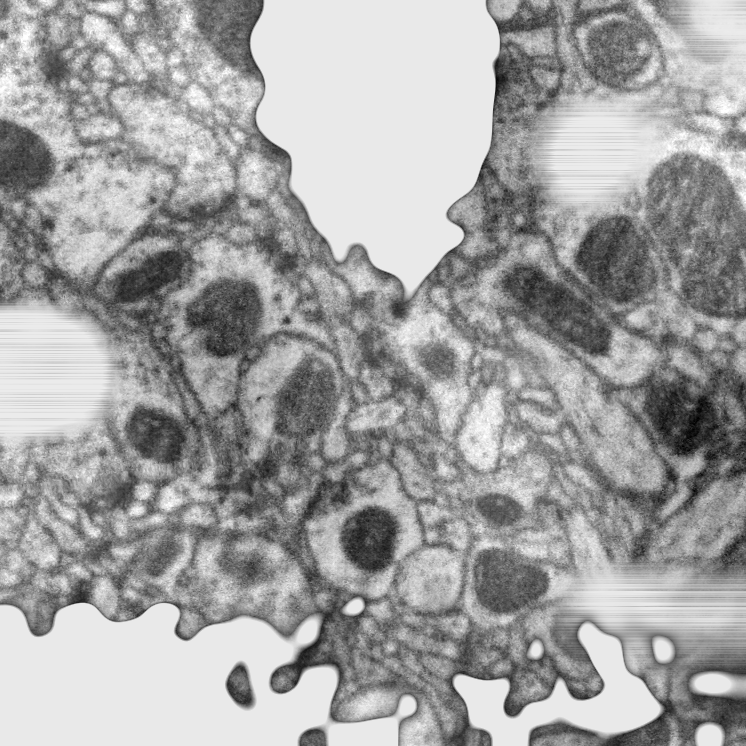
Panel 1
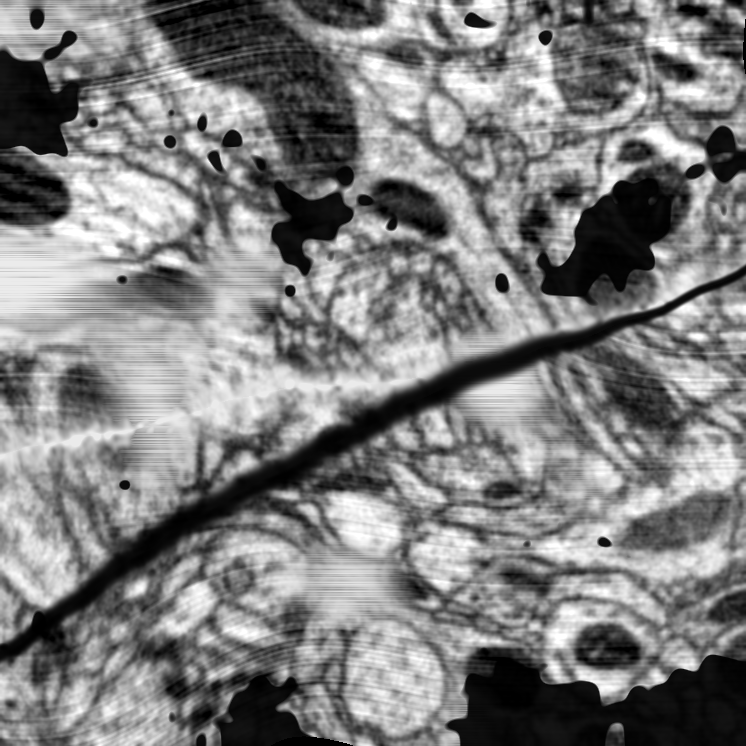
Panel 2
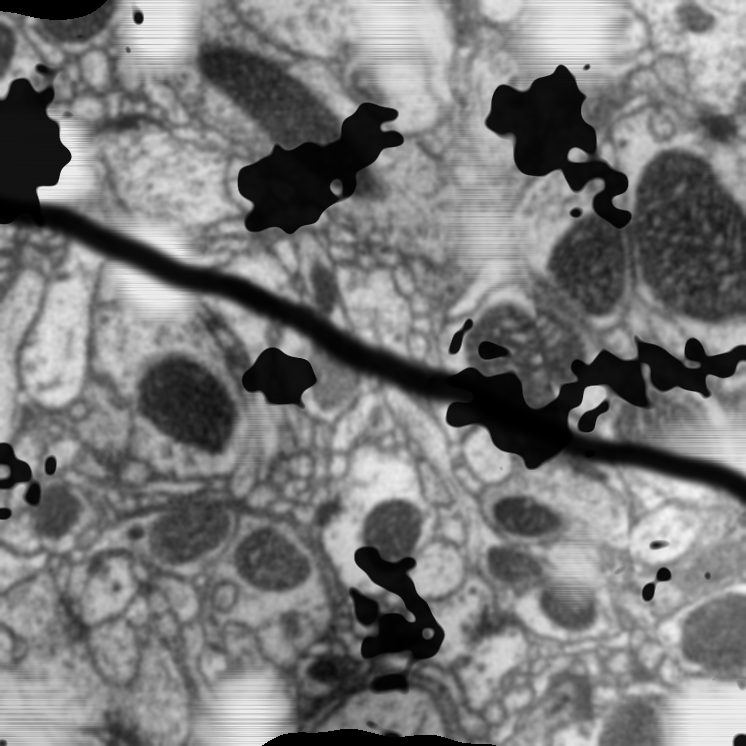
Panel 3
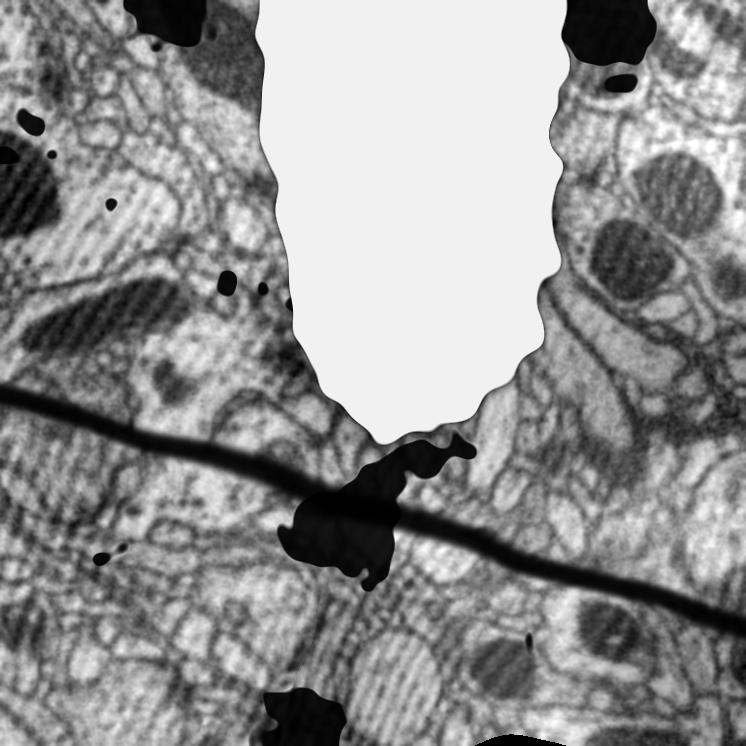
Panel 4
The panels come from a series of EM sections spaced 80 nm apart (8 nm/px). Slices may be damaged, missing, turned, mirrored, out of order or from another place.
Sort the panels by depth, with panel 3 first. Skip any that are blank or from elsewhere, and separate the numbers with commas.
3, 1, 4, 2

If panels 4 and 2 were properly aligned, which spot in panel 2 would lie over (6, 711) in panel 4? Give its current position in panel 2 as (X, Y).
(0, 735)

